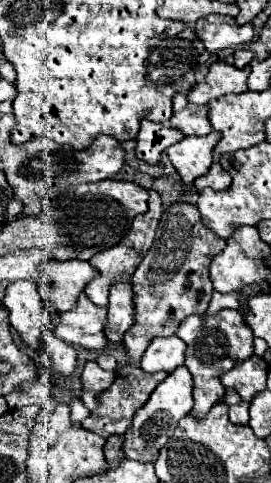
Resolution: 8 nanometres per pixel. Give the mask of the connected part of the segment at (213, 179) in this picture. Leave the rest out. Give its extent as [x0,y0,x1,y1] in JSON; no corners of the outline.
[195,163,231,191]

